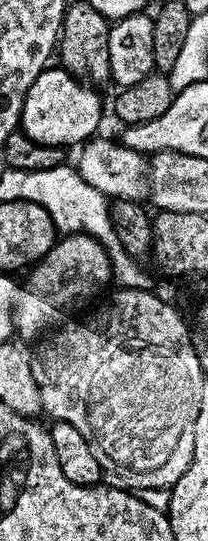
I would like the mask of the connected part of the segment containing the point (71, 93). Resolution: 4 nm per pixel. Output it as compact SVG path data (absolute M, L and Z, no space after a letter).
M62 68L43 70L24 100L20 121L23 133L38 143L50 146L70 148L75 144L82 145L98 133L97 128L103 118L103 102L93 90L96 89L88 88Z

